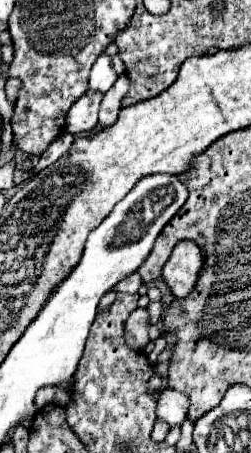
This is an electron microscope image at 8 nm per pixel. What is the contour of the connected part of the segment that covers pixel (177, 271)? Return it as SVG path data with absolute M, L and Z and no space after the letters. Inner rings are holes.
M180 240L174 246L168 262L162 268L162 278L176 298L190 294L202 268L202 258L202 250L190 240Z

